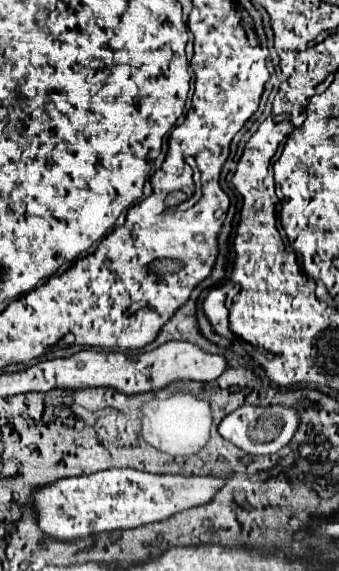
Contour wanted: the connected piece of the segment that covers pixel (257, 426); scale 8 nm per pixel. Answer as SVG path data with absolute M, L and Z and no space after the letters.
M242 405L222 419L222 423L218 425L218 433L246 453L276 453L278 449L282 449L284 445L290 443L290 439L298 431L298 427L300 427L300 419L298 419L298 411L294 407Z

